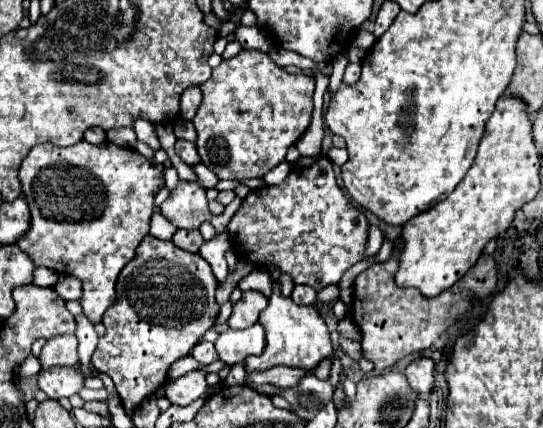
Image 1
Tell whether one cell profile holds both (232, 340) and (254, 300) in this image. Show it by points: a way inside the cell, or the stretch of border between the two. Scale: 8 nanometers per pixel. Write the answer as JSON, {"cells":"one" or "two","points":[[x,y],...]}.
{"cells":"two","points":[[230,328],[237,330],[247,329],[248,327],[251,327],[252,325],[255,325],[257,322],[259,322]]}

